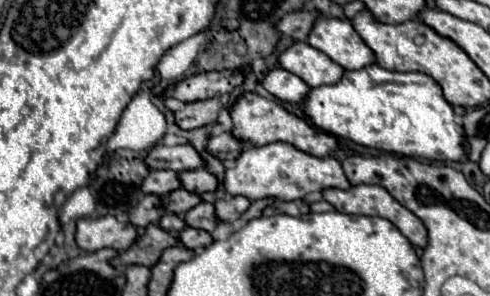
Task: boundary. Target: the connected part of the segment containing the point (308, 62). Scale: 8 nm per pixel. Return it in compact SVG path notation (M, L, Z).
M295 43L279 57L279 63L289 73L301 77L309 87L335 85L345 73L339 63L331 61L325 53L313 49L309 43Z

